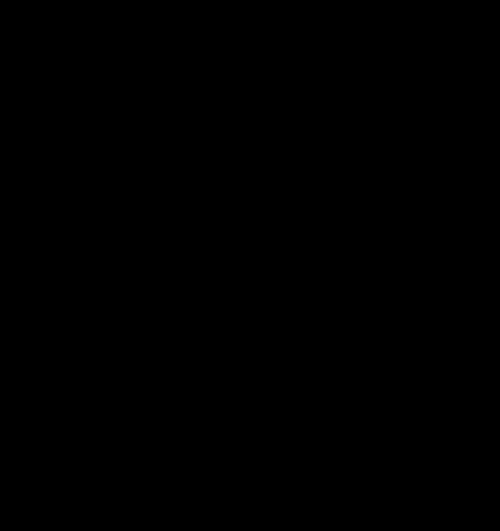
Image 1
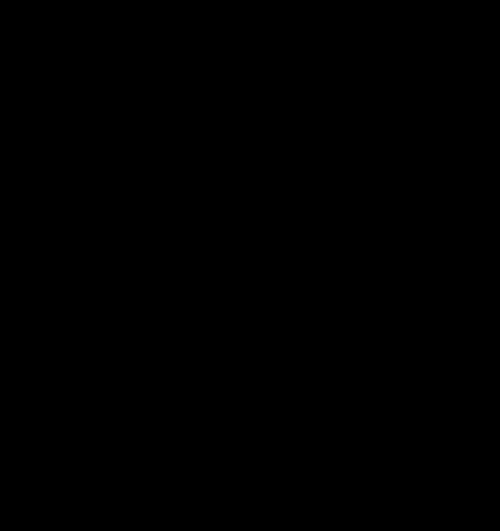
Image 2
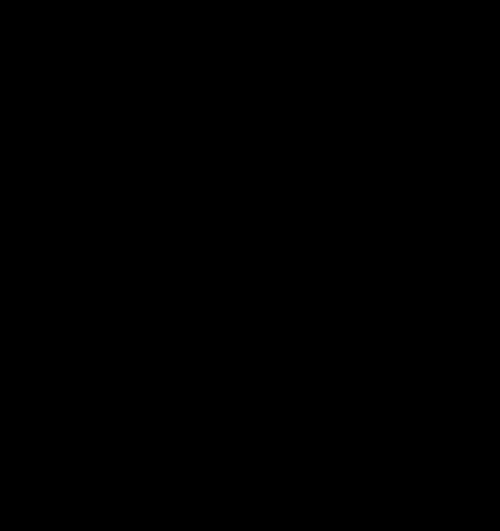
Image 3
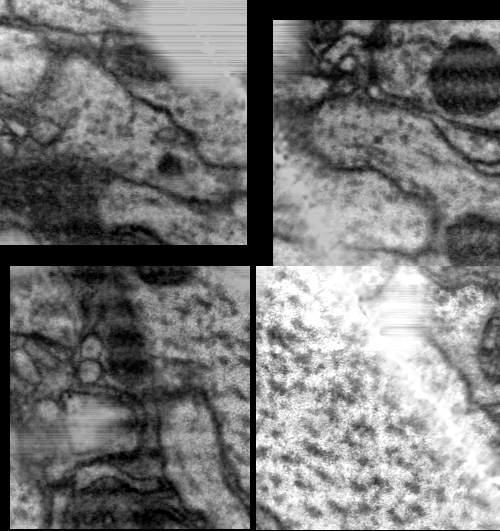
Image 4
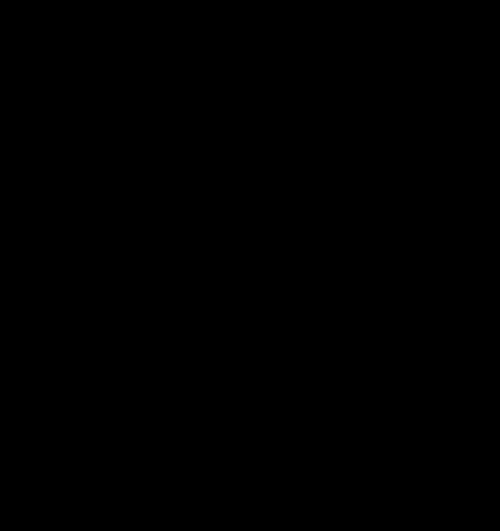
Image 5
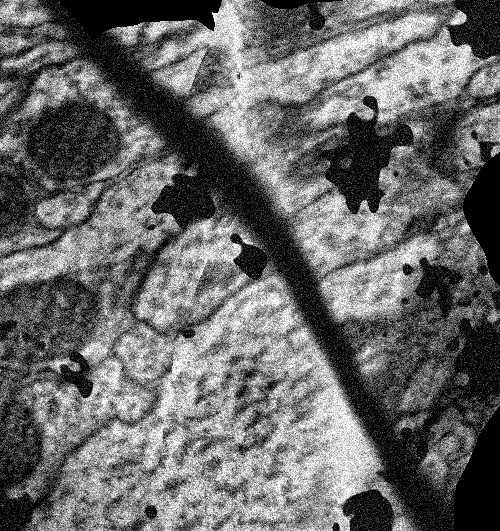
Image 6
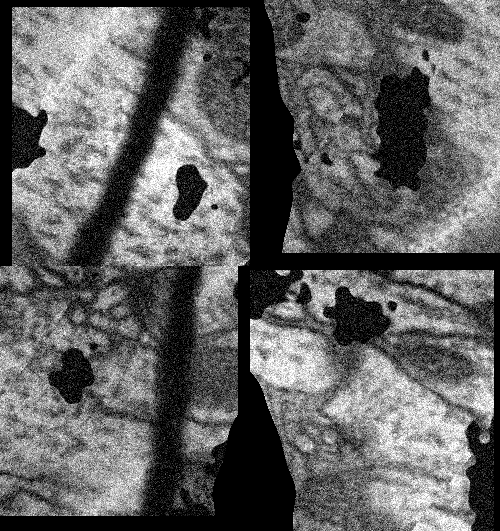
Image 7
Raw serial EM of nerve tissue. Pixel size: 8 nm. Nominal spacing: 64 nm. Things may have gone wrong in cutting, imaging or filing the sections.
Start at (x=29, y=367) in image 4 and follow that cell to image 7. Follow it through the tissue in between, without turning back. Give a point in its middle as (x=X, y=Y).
(x=326, y=107)

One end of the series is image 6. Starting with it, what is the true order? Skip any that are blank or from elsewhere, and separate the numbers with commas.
6, 7, 4

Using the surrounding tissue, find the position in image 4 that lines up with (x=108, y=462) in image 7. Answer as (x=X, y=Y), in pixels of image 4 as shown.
(x=337, y=215)

